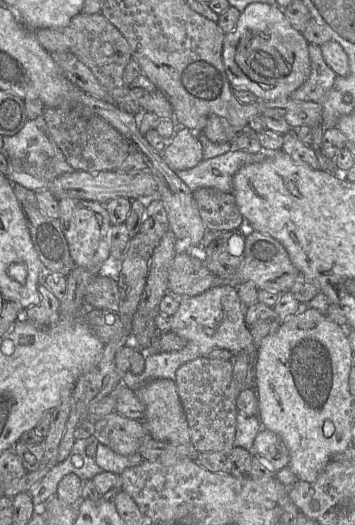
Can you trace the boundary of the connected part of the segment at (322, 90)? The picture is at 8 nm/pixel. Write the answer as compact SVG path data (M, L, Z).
M309 43L311 72L308 79L290 97L298 101L320 101L332 87L337 74L326 64L319 45Z

